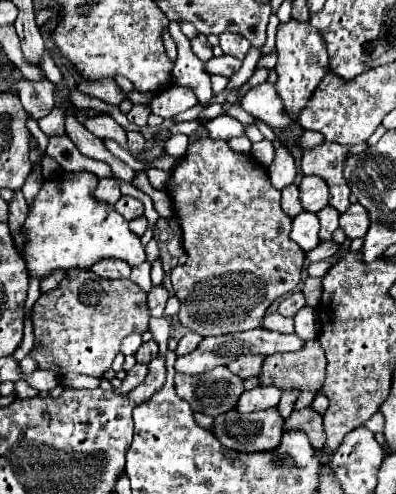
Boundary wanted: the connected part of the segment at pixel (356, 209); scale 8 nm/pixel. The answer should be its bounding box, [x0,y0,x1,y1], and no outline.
[339,203,369,239]

